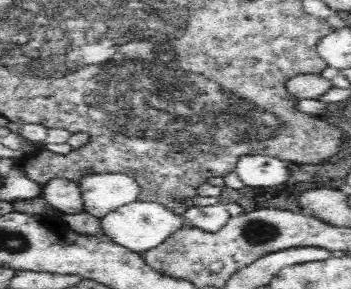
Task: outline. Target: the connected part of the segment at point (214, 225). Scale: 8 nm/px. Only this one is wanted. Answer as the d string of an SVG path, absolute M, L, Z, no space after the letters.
M219 203L209 207L192 207L183 214L186 227L202 229L209 233L217 233L223 229L230 218L226 205Z

